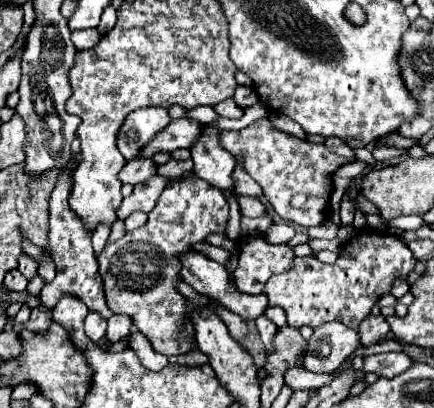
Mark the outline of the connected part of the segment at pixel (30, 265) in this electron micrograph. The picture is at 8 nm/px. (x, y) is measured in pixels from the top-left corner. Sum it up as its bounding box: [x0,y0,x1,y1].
[17,255,37,279]

